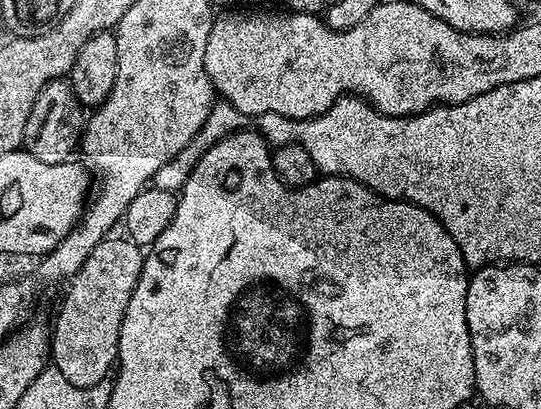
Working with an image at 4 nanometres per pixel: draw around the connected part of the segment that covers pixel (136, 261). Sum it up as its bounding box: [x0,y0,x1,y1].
[51,235,145,387]

